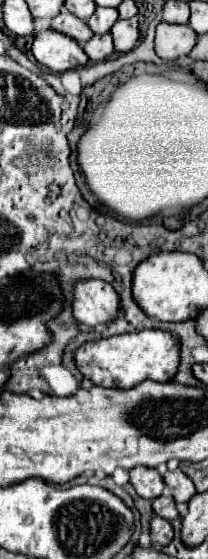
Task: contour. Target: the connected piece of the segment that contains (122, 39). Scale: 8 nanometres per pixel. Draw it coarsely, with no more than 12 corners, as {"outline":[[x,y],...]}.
{"outline":[[116,20],[114,50],[128,52],[138,40],[138,20]]}

